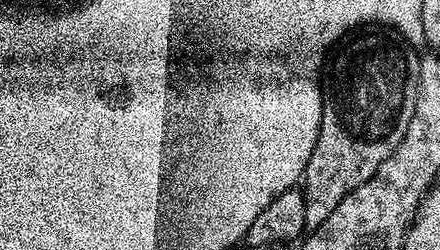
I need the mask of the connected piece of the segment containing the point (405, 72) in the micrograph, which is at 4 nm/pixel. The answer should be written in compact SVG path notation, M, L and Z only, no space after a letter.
M365 25L335 44L334 51L337 51L337 55L333 54L326 63L326 79L332 84L329 87L327 84L327 94L324 95L322 125L302 180L306 201L305 228L308 229L322 225L322 221L326 221L326 217L330 217L334 209L338 209L342 197L346 197L354 189L358 189L358 185L370 181L370 177L378 173L378 165L382 165L382 161L386 161L386 157L390 157L398 149L414 117L416 104L417 48L404 40L402 33L398 33L393 27Z

